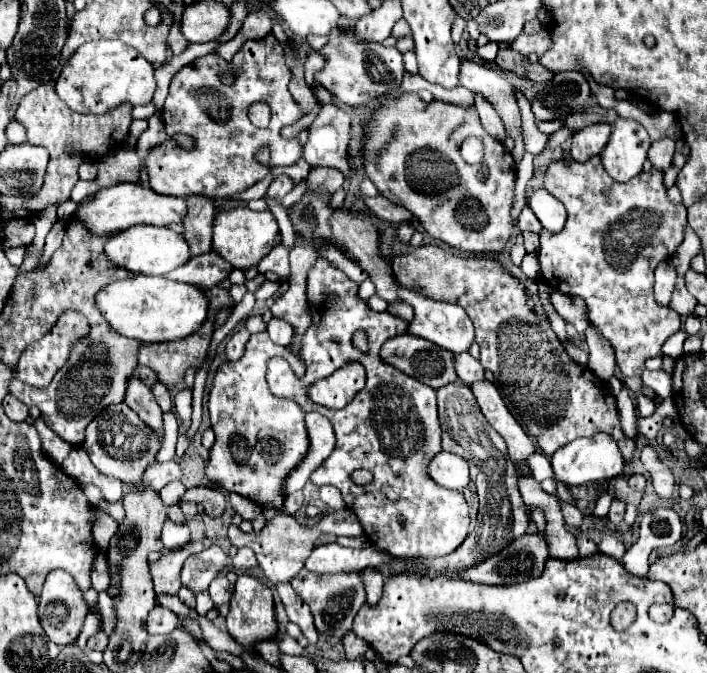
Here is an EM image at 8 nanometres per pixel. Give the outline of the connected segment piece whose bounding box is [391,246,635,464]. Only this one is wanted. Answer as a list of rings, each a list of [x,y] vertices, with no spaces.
[[[419,246],[409,254],[395,256],[393,270],[399,280],[399,284],[407,290],[417,290],[421,296],[459,304],[469,318],[475,324],[475,342],[481,346],[481,366],[485,370],[491,370],[495,374],[495,382],[503,392],[503,398],[507,400],[509,408],[515,412],[517,418],[523,420],[523,428],[527,434],[531,434],[543,454],[551,456],[555,450],[563,448],[567,442],[573,442],[581,436],[593,436],[599,432],[605,432],[619,442],[619,448],[623,450],[623,460],[629,464],[633,460],[635,452],[635,440],[625,436],[619,412],[615,406],[615,396],[609,392],[607,382],[597,378],[591,370],[575,364],[563,350],[559,338],[551,330],[545,316],[537,316],[527,306],[525,298],[525,284],[501,268],[495,260],[489,258],[463,258],[459,254],[453,254],[449,250],[443,250],[439,246]]]

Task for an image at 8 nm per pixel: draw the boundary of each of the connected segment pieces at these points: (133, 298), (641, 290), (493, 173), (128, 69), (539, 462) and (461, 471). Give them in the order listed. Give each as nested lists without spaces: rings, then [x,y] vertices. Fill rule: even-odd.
[[[137,276],[123,282],[113,282],[97,292],[97,306],[105,320],[127,338],[139,342],[181,340],[199,330],[209,314],[207,292],[199,286],[173,282],[165,276]]]
[[[593,156],[587,162],[553,162],[545,174],[545,188],[563,200],[567,208],[567,222],[557,234],[551,234],[549,230],[541,230],[539,234],[539,264],[543,278],[559,292],[583,298],[589,322],[615,348],[619,370],[625,376],[641,376],[645,362],[659,356],[665,340],[681,328],[681,316],[671,308],[657,304],[653,296],[653,270],[681,244],[683,228],[687,224],[685,206],[675,206],[669,202],[663,186],[663,172],[653,168],[649,172],[641,172],[629,182],[615,182],[603,170],[599,156]]]
[[[405,94],[397,100],[387,100],[381,108],[369,114],[369,124],[363,138],[363,160],[367,176],[377,186],[379,194],[389,202],[407,208],[433,238],[465,252],[505,250],[513,234],[511,210],[515,204],[515,162],[509,150],[481,128],[475,108],[465,110],[439,100],[425,104],[417,94]],[[467,136],[477,136],[485,144],[483,162],[475,166],[467,164],[459,154],[459,146]]]
[[[119,40],[87,42],[65,64],[55,92],[71,110],[83,114],[103,114],[123,100],[147,106],[155,92],[155,68],[135,48]]]
[[[533,452],[531,458],[529,458],[529,466],[533,470],[533,478],[537,482],[543,482],[545,478],[553,478],[553,470],[551,470],[551,464],[549,460],[541,454],[541,452]]]
[[[449,452],[435,454],[427,466],[427,472],[433,478],[433,482],[449,490],[463,490],[469,484],[467,462]]]

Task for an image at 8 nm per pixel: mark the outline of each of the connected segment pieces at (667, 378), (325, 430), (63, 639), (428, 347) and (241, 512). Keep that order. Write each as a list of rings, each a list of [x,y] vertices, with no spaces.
[[[665,370],[643,374],[643,382],[647,386],[651,386],[661,398],[669,398],[671,396],[671,374],[667,374]]]
[[[309,412],[305,416],[305,422],[307,422],[307,432],[309,432],[309,442],[311,442],[309,454],[295,468],[295,472],[291,472],[291,476],[293,474],[313,474],[313,470],[317,470],[317,466],[331,454],[335,446],[333,426],[325,416],[317,412]]]
[[[53,570],[47,576],[47,582],[43,586],[43,592],[39,596],[39,622],[47,634],[47,638],[59,646],[73,644],[75,638],[81,632],[81,626],[89,614],[89,604],[83,598],[81,590],[77,588],[75,580],[63,572],[63,570]]]
[[[399,334],[395,338],[389,338],[381,348],[381,358],[389,366],[403,370],[403,374],[407,372],[411,378],[415,378],[415,380],[419,380],[419,382],[423,382],[435,390],[441,386],[447,386],[451,382],[457,382],[457,374],[455,374],[455,368],[451,362],[451,352],[435,346],[433,342],[411,336],[411,334]]]
[[[231,494],[229,496],[229,502],[231,502],[233,512],[237,516],[241,516],[243,520],[253,520],[261,512],[261,508],[255,502],[251,502],[251,500],[247,500],[247,498],[239,496],[239,494]]]

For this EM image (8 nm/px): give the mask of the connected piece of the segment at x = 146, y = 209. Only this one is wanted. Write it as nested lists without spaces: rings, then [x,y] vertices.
[[[123,182],[113,188],[101,188],[91,204],[77,208],[75,216],[81,218],[91,232],[105,234],[111,230],[127,230],[137,224],[169,226],[173,222],[183,222],[183,218],[187,216],[187,202],[183,198],[155,194],[151,188],[145,188],[135,182]]]

